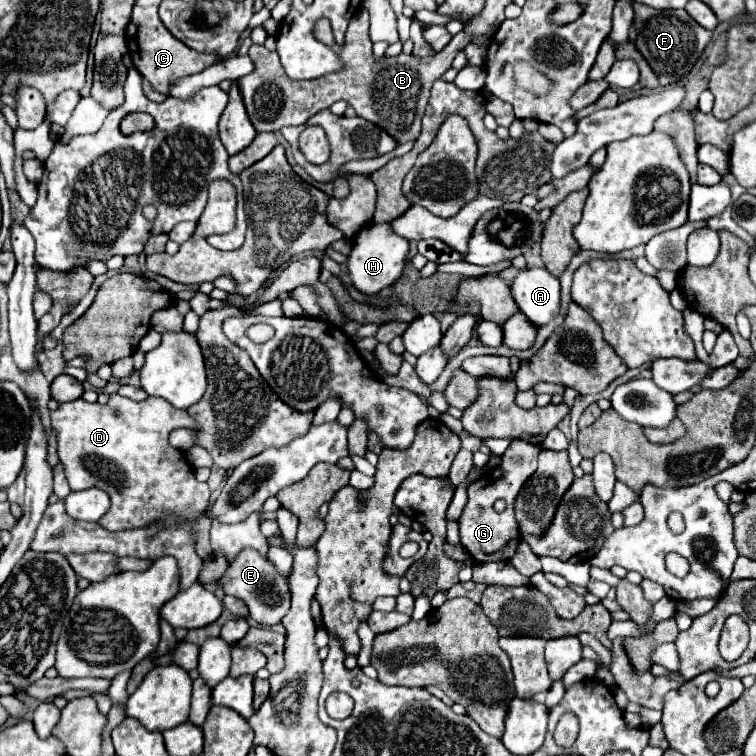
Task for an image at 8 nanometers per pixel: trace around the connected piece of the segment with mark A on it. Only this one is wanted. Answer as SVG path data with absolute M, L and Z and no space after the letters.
M521 269L511 283L513 299L537 327L553 321L561 311L561 285L547 269Z

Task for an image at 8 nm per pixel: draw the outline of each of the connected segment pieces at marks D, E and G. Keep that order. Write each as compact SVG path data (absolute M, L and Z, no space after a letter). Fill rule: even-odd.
M113 393L105 405L77 399L51 411L57 455L71 491L97 487L111 497L111 509L99 521L107 531L145 527L161 515L191 519L207 509L211 495L207 483L199 483L185 453L169 445L169 433L179 427L195 429L197 421L161 397L133 401Z
M243 549L237 555L237 559L229 565L225 575L221 577L219 585L223 587L223 591L227 595L235 595L235 597L243 599L247 603L247 607L249 607L249 617L253 621L257 621L259 625L271 627L271 625L279 623L285 617L285 613L289 611L291 595L289 595L287 581L281 575L277 575L275 567L271 565L271 561L267 557L259 555L253 549Z
M523 439L511 441L503 455L503 463L499 469L491 469L481 475L475 483L467 487L469 501L463 509L463 515L459 519L459 533L461 533L461 543L469 551L471 559L475 563L489 563L489 561L507 561L511 555L515 554L515 549L519 545L519 527L515 521L513 513L513 503L515 497L519 495L523 483L537 471L537 455L541 453L539 445L525 443ZM497 499L507 501L507 509L503 513L497 513L493 509L493 503Z

